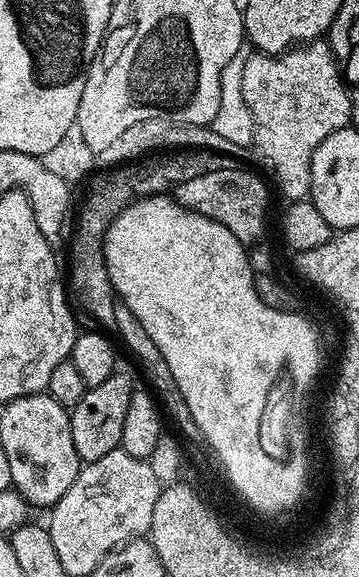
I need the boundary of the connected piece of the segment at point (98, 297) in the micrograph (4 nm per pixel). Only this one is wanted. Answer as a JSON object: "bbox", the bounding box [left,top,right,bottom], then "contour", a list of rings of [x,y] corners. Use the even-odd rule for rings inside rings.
{"bbox":[68,154,159,326],"contour":[[[147,154],[137,160],[132,160],[117,167],[110,167],[105,171],[99,171],[93,177],[94,185],[86,192],[86,197],[82,200],[82,209],[78,212],[78,221],[74,224],[74,237],[70,240],[70,276],[68,272],[68,288],[73,299],[78,299],[77,307],[83,308],[86,312],[91,312],[102,326],[113,325],[116,318],[116,306],[119,301],[112,282],[108,278],[108,270],[104,270],[106,260],[100,260],[100,232],[104,231],[104,226],[110,226],[114,219],[122,212],[120,206],[124,202],[134,203],[134,194],[140,194],[136,182],[140,174],[152,166],[159,164],[159,155]]]}

